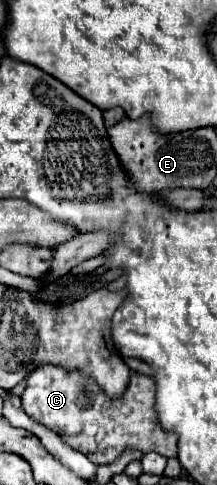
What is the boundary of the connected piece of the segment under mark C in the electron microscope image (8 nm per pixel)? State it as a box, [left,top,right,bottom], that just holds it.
[21,365,177,465]

